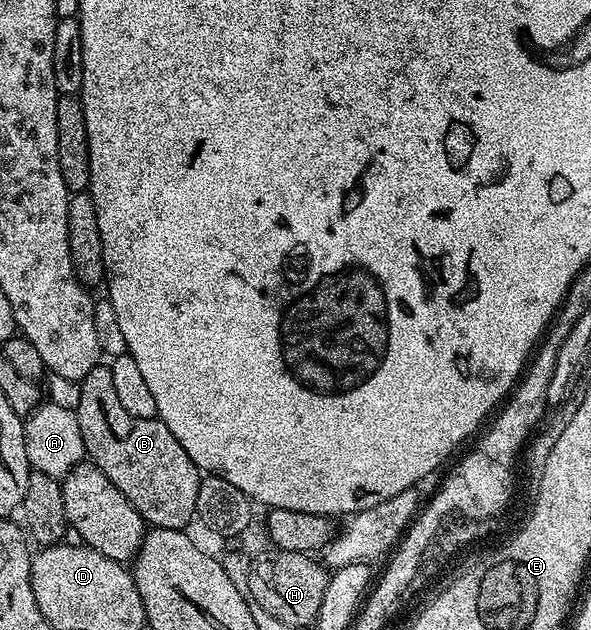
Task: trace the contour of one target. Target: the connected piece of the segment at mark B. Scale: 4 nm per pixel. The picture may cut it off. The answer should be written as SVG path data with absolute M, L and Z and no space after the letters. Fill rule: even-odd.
M98 364L78 384L80 399L74 405L78 428L82 428L84 453L134 504L149 527L158 530L184 530L196 518L195 505L202 472L186 456L186 448L174 440L174 432L155 416L139 418L124 407L116 378Z

